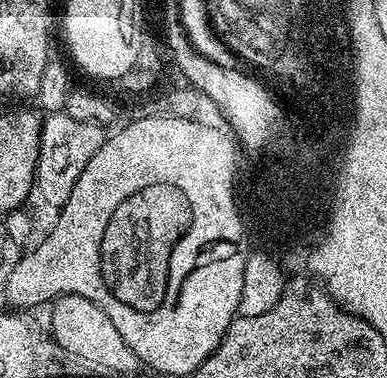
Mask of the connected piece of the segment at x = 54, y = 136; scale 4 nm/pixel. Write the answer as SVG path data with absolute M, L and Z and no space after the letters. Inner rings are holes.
M63 110L44 117L41 135L38 136L39 158L37 169L33 175L35 196L38 196L47 207L59 210L71 198L71 190L75 190L75 182L79 182L79 174L83 174L83 166L95 158L95 150L103 146L107 132L102 125L95 122L77 122Z

